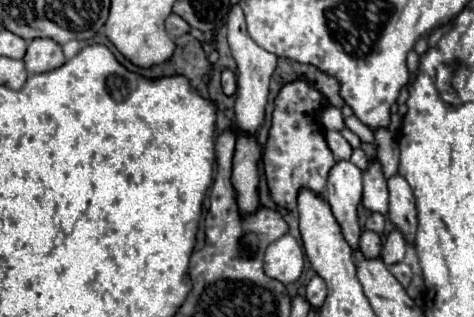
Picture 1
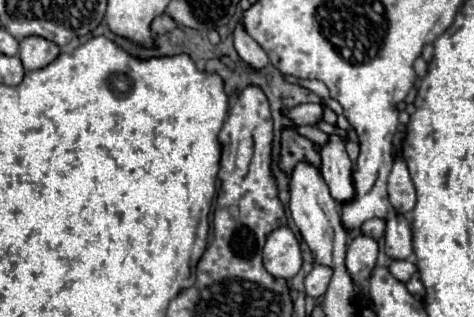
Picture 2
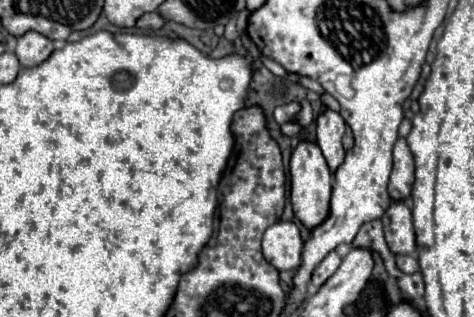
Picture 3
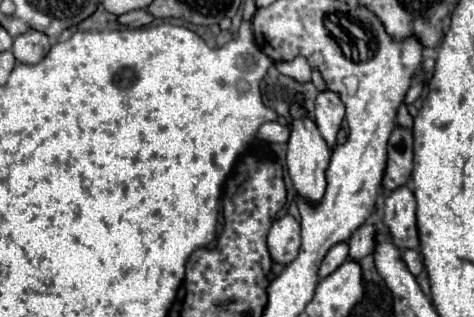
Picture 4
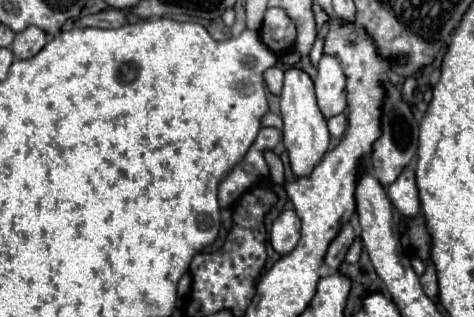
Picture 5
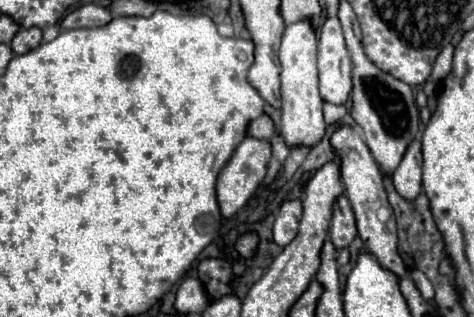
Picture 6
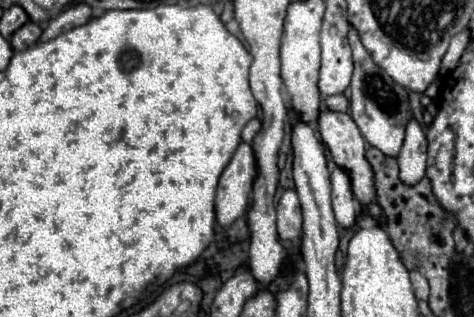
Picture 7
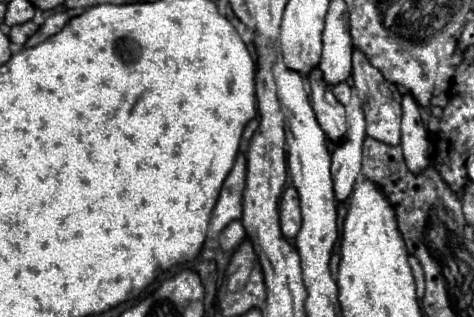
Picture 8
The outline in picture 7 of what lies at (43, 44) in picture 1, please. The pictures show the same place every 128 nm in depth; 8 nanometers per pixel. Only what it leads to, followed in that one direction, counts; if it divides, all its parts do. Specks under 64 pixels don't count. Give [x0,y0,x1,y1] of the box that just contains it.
[10,22,42,52]

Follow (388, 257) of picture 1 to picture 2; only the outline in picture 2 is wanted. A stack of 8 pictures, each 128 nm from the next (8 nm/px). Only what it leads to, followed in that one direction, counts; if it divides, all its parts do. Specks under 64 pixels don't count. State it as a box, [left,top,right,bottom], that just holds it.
[386,214,412,260]

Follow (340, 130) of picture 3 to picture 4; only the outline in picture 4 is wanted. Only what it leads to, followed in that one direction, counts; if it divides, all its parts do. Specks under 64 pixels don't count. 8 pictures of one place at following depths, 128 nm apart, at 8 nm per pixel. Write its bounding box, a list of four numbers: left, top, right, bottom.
[314,88,344,148]

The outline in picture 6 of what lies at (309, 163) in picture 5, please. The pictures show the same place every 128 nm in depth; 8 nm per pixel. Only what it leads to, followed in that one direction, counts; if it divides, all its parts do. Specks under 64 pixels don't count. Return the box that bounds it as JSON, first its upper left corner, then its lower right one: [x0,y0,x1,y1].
[280,18,326,146]

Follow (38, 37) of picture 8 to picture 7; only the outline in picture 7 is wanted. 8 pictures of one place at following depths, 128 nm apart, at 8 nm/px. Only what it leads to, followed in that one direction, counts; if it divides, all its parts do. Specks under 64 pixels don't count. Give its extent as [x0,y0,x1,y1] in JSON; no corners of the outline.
[40,4,92,42]

